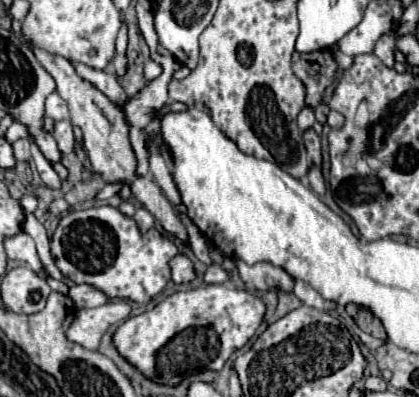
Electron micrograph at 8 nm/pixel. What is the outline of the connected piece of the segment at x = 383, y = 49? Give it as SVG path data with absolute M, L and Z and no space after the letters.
M386 33L378 39L378 43L374 47L374 55L378 55L384 61L384 65L394 67L394 47L396 47L394 37L390 33Z

